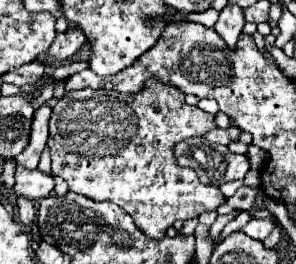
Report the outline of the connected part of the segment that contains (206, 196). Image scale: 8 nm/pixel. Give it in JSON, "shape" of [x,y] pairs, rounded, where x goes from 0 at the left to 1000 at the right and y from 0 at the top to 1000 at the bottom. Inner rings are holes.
{"shape":[[[524,295],[463,356],[409,356],[382,341],[314,341],[280,333],[260,348],[226,348],[179,402],[166,455],[166,576],[172,576],[172,644],[186,667],[206,667],[240,727],[280,735],[307,758],[361,758],[402,773],[483,871],[483,886],[544,909],[571,856],[591,833],[645,833],[699,795],[733,795],[760,765],[753,735],[726,705],[693,705],[672,689],[666,659],[645,636],[591,621],[584,545],[625,523],[686,515],[726,485],[720,432],[679,424],[666,402],[625,386],[625,356],[591,326],[544,318]]]}

